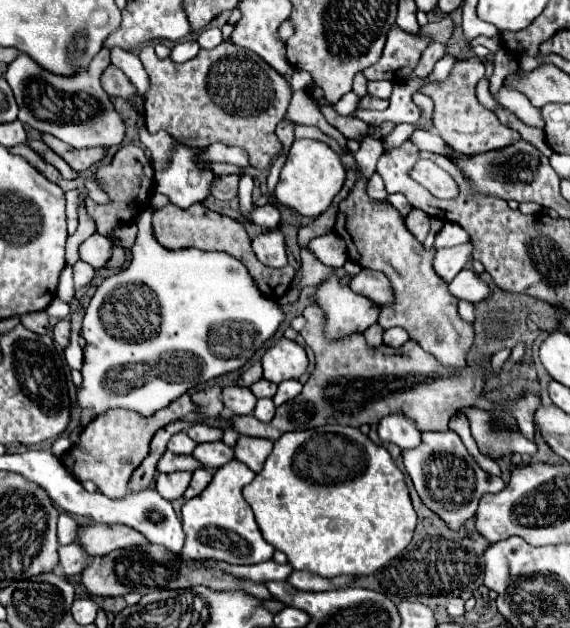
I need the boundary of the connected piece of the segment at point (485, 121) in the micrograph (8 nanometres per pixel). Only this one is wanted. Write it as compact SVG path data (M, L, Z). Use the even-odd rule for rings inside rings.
M469 58L457 62L445 82L427 84L421 88L421 92L435 102L435 110L433 110L435 132L457 152L475 154L485 150L497 150L501 146L509 146L509 142L515 142L519 138L515 130L503 126L491 110L481 108L481 104L477 102L475 86L483 76L485 76L483 62L479 58Z

